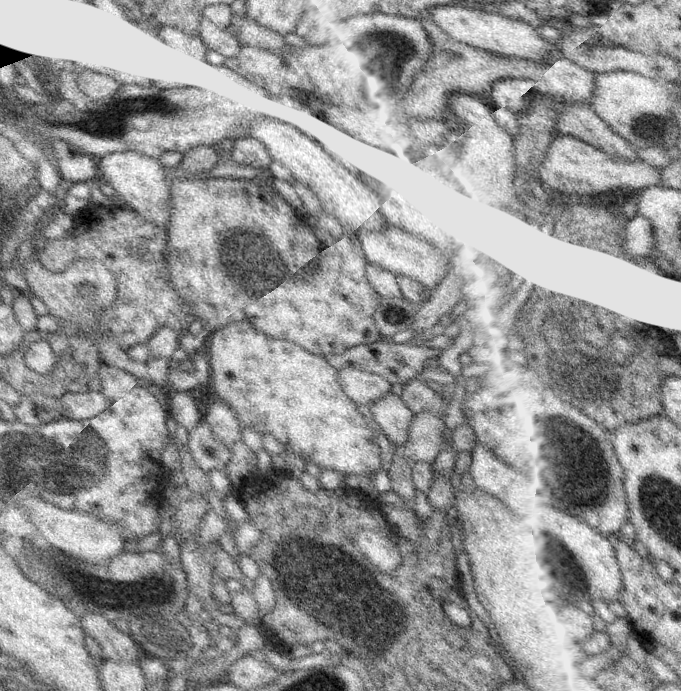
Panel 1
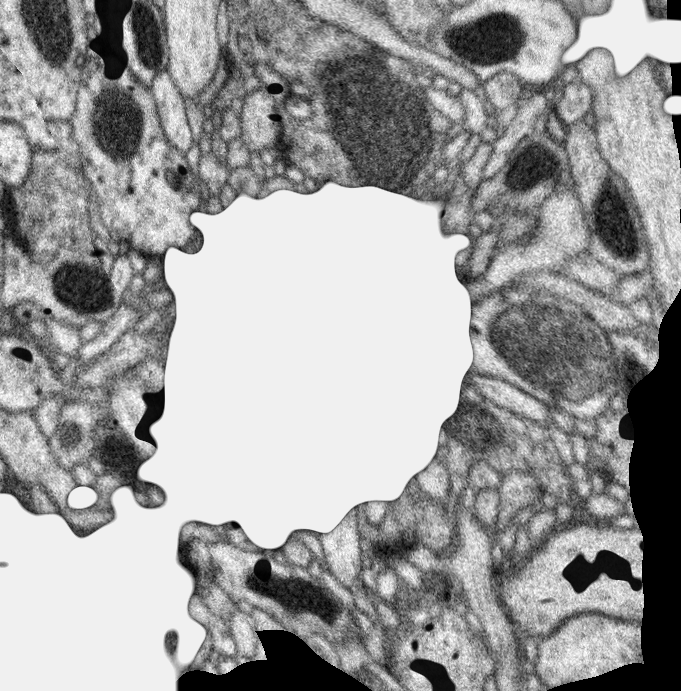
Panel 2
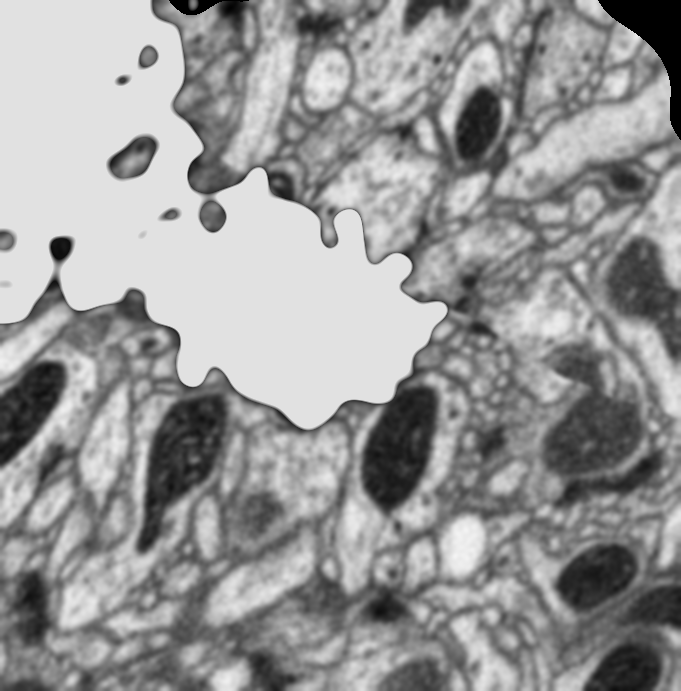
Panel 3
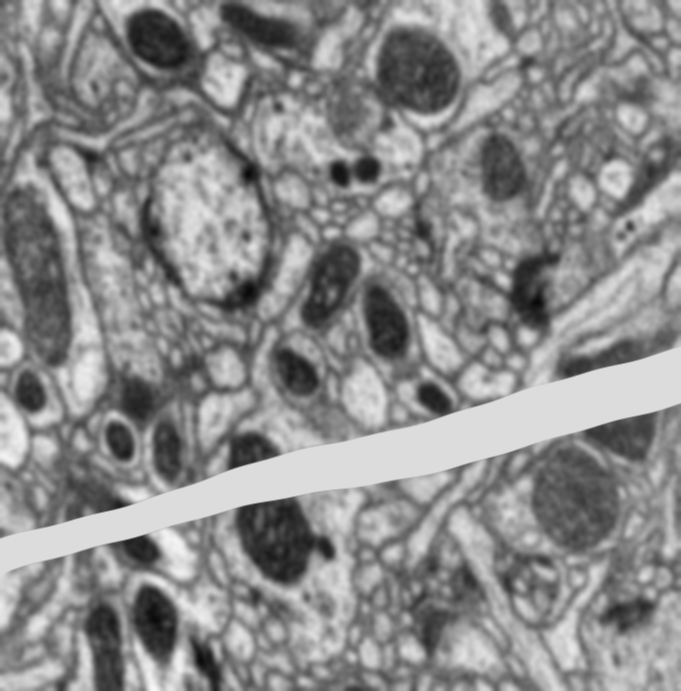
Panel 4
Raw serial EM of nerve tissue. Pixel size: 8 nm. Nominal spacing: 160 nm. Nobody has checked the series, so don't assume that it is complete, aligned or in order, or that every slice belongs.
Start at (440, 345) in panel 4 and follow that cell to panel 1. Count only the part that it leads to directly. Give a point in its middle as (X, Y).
(119, 386)

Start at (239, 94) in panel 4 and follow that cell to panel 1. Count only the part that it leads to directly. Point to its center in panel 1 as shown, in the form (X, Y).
(489, 473)

